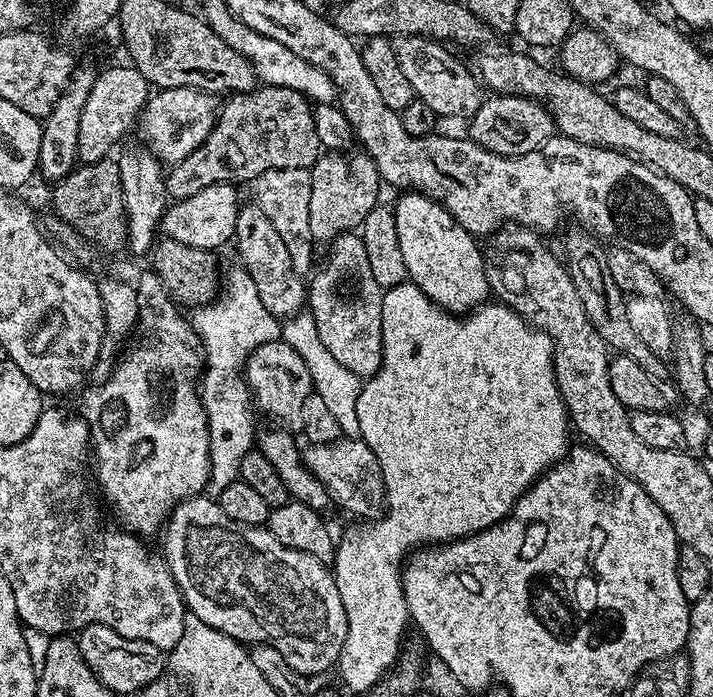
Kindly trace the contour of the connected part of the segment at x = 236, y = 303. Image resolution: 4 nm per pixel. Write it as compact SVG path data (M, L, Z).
M242 266L235 267L229 270L228 277L223 277L222 293L211 303L197 307L190 321L198 340L200 336L202 360L206 365L199 394L204 401L204 411L208 414L212 473L208 475L206 492L212 498L219 498L230 482L240 479L242 462L246 454L253 451L258 436L256 420L252 417L253 409L250 407L250 392L241 380L242 369L254 349L266 342L281 339L282 336L281 321L270 314L266 306L262 306L262 298L258 298L258 290L248 271Z

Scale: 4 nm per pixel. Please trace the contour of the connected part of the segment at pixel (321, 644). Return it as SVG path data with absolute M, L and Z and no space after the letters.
M204 494L180 501L172 509L166 523L163 525L163 532L164 556L168 559L166 567L172 573L174 583L180 587L180 594L183 596L187 611L191 615L202 618L202 622L206 622L206 626L214 626L214 630L239 640L245 646L253 644L274 646L274 650L278 650L278 654L282 654L282 658L286 658L286 662L290 662L290 666L294 666L294 670L298 670L302 675L309 678L315 678L319 672L324 672L327 668L335 669L337 667L342 654L342 646L346 642L346 610L342 606L342 594L338 594L338 586L333 573L322 562L318 562L318 558L282 546L282 542L278 542L278 538L274 538L274 534L270 534L267 527L246 526L226 518L226 514L222 514L219 503Z

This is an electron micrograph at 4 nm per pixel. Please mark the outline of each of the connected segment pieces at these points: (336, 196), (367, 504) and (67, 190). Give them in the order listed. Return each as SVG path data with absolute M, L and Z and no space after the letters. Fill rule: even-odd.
M356 150L353 156L350 155L321 154L310 169L310 234L313 241L331 242L337 236L359 229L366 214L370 214L381 199L382 181L378 166L374 166L363 150Z
M341 438L332 444L314 444L305 447L302 452L307 467L318 482L328 491L329 501L333 505L345 508L352 518L364 520L379 519L386 508L384 482L380 468L364 440L359 438Z
M105 158L93 164L80 164L52 192L52 204L63 223L69 224L85 241L97 244L108 252L123 249L128 242L128 219L124 213L124 195L119 163Z

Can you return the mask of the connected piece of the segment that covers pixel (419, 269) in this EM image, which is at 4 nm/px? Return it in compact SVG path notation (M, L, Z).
M405 191L404 196L394 204L396 225L398 226L398 242L402 246L402 258L406 262L408 280L416 284L445 312L467 314L480 307L489 299L488 272L484 269L484 256L480 253L477 237L470 235L458 221L448 213L436 200L423 196L420 192Z

